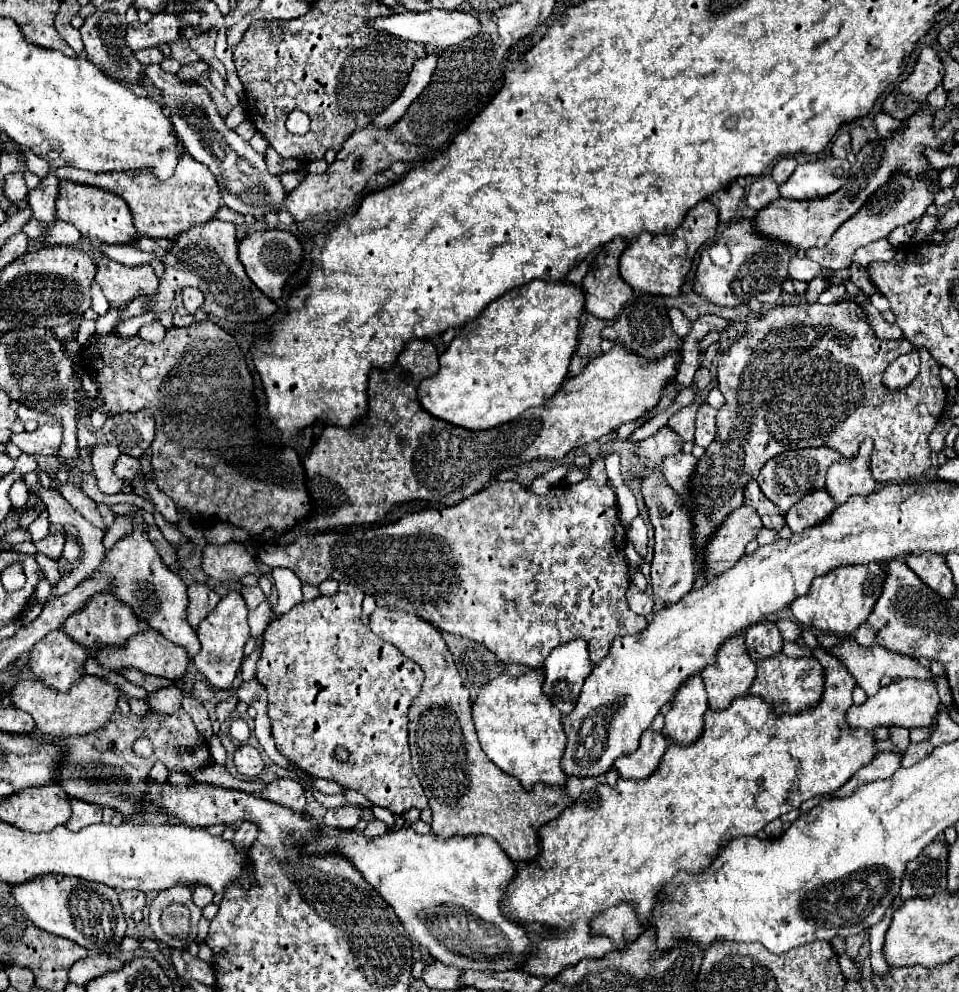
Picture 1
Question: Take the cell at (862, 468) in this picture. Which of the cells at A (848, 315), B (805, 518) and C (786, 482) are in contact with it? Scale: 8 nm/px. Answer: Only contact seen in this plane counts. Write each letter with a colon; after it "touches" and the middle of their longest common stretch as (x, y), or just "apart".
A: touches (869, 456)
B: touches (830, 497)
C: touches (828, 468)

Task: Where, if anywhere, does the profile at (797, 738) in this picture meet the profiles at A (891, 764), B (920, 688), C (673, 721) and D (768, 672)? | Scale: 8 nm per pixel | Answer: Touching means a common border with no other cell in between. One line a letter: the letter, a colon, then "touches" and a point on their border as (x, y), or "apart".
A: touches (855, 773)
B: touches (856, 728)
C: touches (698, 738)
D: touches (802, 710)

